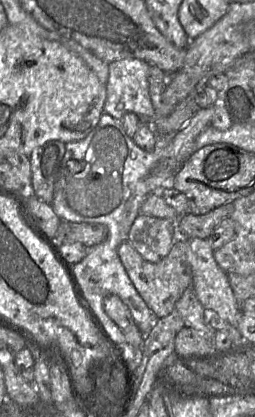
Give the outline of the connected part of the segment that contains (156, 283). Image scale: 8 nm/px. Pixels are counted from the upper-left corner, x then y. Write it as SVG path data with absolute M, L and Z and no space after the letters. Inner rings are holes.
M178 238L168 255L158 262L146 261L129 241L124 241L119 245L118 255L136 290L158 318L168 316L184 291L192 286L187 239Z

